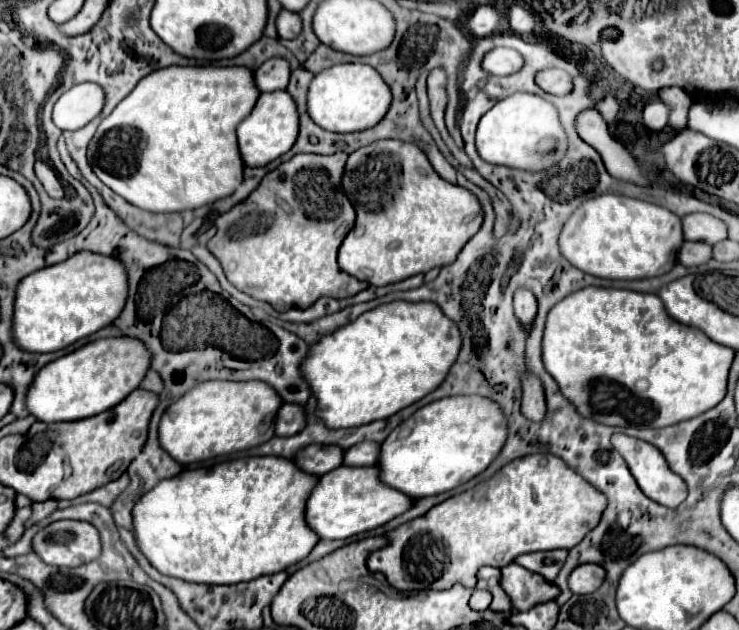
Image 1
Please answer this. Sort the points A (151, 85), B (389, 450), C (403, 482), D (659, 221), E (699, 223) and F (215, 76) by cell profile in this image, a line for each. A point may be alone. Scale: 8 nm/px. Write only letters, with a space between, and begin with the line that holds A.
A F
B C
D
E

